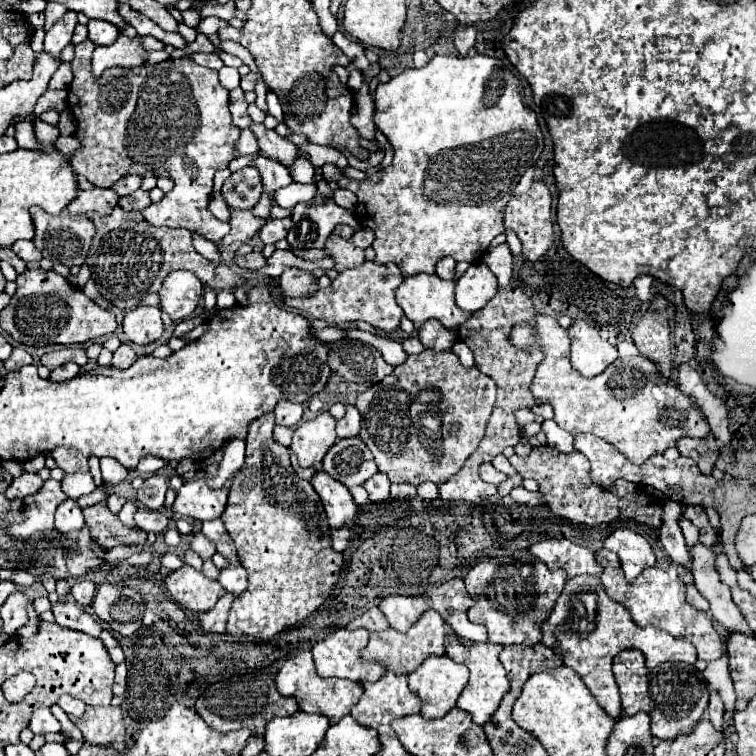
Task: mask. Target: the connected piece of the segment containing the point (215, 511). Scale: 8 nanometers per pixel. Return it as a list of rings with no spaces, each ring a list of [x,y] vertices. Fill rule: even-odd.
[[[204,479],[186,481],[176,495],[172,511],[184,517],[208,521],[208,519],[216,519],[222,515],[226,507],[226,499],[228,499],[226,489],[214,491],[206,485]]]

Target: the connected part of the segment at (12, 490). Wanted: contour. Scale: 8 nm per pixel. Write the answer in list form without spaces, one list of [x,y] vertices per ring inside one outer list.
[[[22,473],[20,477],[16,477],[12,481],[12,485],[6,491],[8,499],[26,499],[28,495],[38,493],[38,489],[42,489],[44,481],[40,479],[40,475],[36,473]]]

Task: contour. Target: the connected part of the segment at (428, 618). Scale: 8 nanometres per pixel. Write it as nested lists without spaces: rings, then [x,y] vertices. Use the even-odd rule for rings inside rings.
[[[428,611],[420,617],[420,621],[416,625],[412,625],[412,629],[408,633],[398,633],[396,629],[388,627],[386,631],[370,635],[370,641],[368,641],[366,649],[362,651],[362,657],[366,661],[384,663],[388,667],[388,671],[392,671],[392,673],[406,673],[408,675],[414,669],[418,669],[418,663],[422,663],[426,657],[444,655],[444,637],[446,637],[448,629],[450,627],[446,625],[446,621],[442,621],[440,613]]]

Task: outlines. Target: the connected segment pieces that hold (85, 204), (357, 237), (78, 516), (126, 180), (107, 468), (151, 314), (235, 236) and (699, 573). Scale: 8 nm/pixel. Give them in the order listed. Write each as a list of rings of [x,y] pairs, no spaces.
[[[94,187],[92,191],[80,191],[78,197],[68,205],[68,211],[72,215],[78,213],[100,213],[100,215],[110,215],[112,209],[118,203],[118,195],[112,189],[100,189]]]
[[[360,229],[360,231],[356,231],[356,233],[352,235],[352,243],[354,243],[356,247],[360,247],[360,249],[370,247],[372,241],[374,241],[374,231],[372,231],[372,229]]]
[[[66,499],[62,505],[56,509],[56,529],[60,533],[70,533],[70,531],[80,531],[84,527],[84,517],[82,509],[78,507],[76,499]]]
[[[126,175],[120,181],[116,181],[112,185],[112,189],[122,197],[122,195],[130,195],[132,191],[136,191],[142,185],[142,177],[140,175]]]
[[[110,457],[100,459],[100,469],[102,469],[102,479],[106,479],[112,485],[118,485],[128,477],[128,471],[118,461],[112,461]]]
[[[136,307],[124,317],[124,333],[130,343],[148,345],[162,337],[164,325],[158,307]]]
[[[232,211],[232,219],[230,219],[230,227],[232,229],[218,245],[230,245],[234,241],[248,243],[260,231],[260,227],[264,223],[266,223],[266,219],[254,217],[252,211]]]
[[[696,543],[690,549],[690,559],[692,559],[692,575],[694,575],[694,585],[710,601],[710,613],[712,617],[722,623],[730,631],[742,631],[748,635],[754,635],[744,621],[740,609],[734,605],[730,599],[730,587],[724,585],[718,577],[718,571],[714,567],[716,553],[702,543]]]

